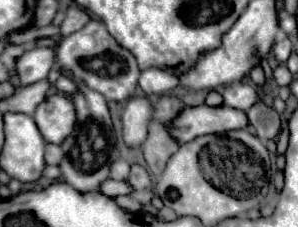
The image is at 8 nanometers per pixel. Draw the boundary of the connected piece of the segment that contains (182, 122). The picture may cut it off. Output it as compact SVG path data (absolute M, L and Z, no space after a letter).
M187 107L171 123L171 133L179 143L193 141L207 133L225 133L233 129L245 129L249 119L243 111L231 107Z

